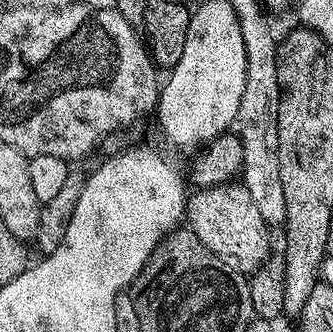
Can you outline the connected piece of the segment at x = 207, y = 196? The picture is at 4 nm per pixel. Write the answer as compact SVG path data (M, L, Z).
M230 181L220 183L217 187L194 190L188 196L185 205L185 219L188 230L193 231L195 237L199 237L199 241L203 241L203 245L207 245L207 249L211 249L211 253L215 253L224 263L237 267L240 271L252 273L255 269L259 269L259 265L263 265L263 261L268 259L271 254L271 248L269 248L271 227L265 223L258 206L255 205L254 198L240 182Z

